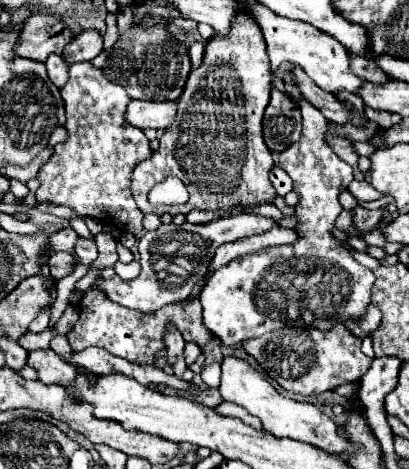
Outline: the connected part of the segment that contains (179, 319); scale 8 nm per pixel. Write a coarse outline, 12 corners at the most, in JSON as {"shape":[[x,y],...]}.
{"shape":[[92,287],[68,333],[74,351],[90,345],[138,365],[166,349],[170,323],[204,347],[198,297],[156,313],[116,305]]}

